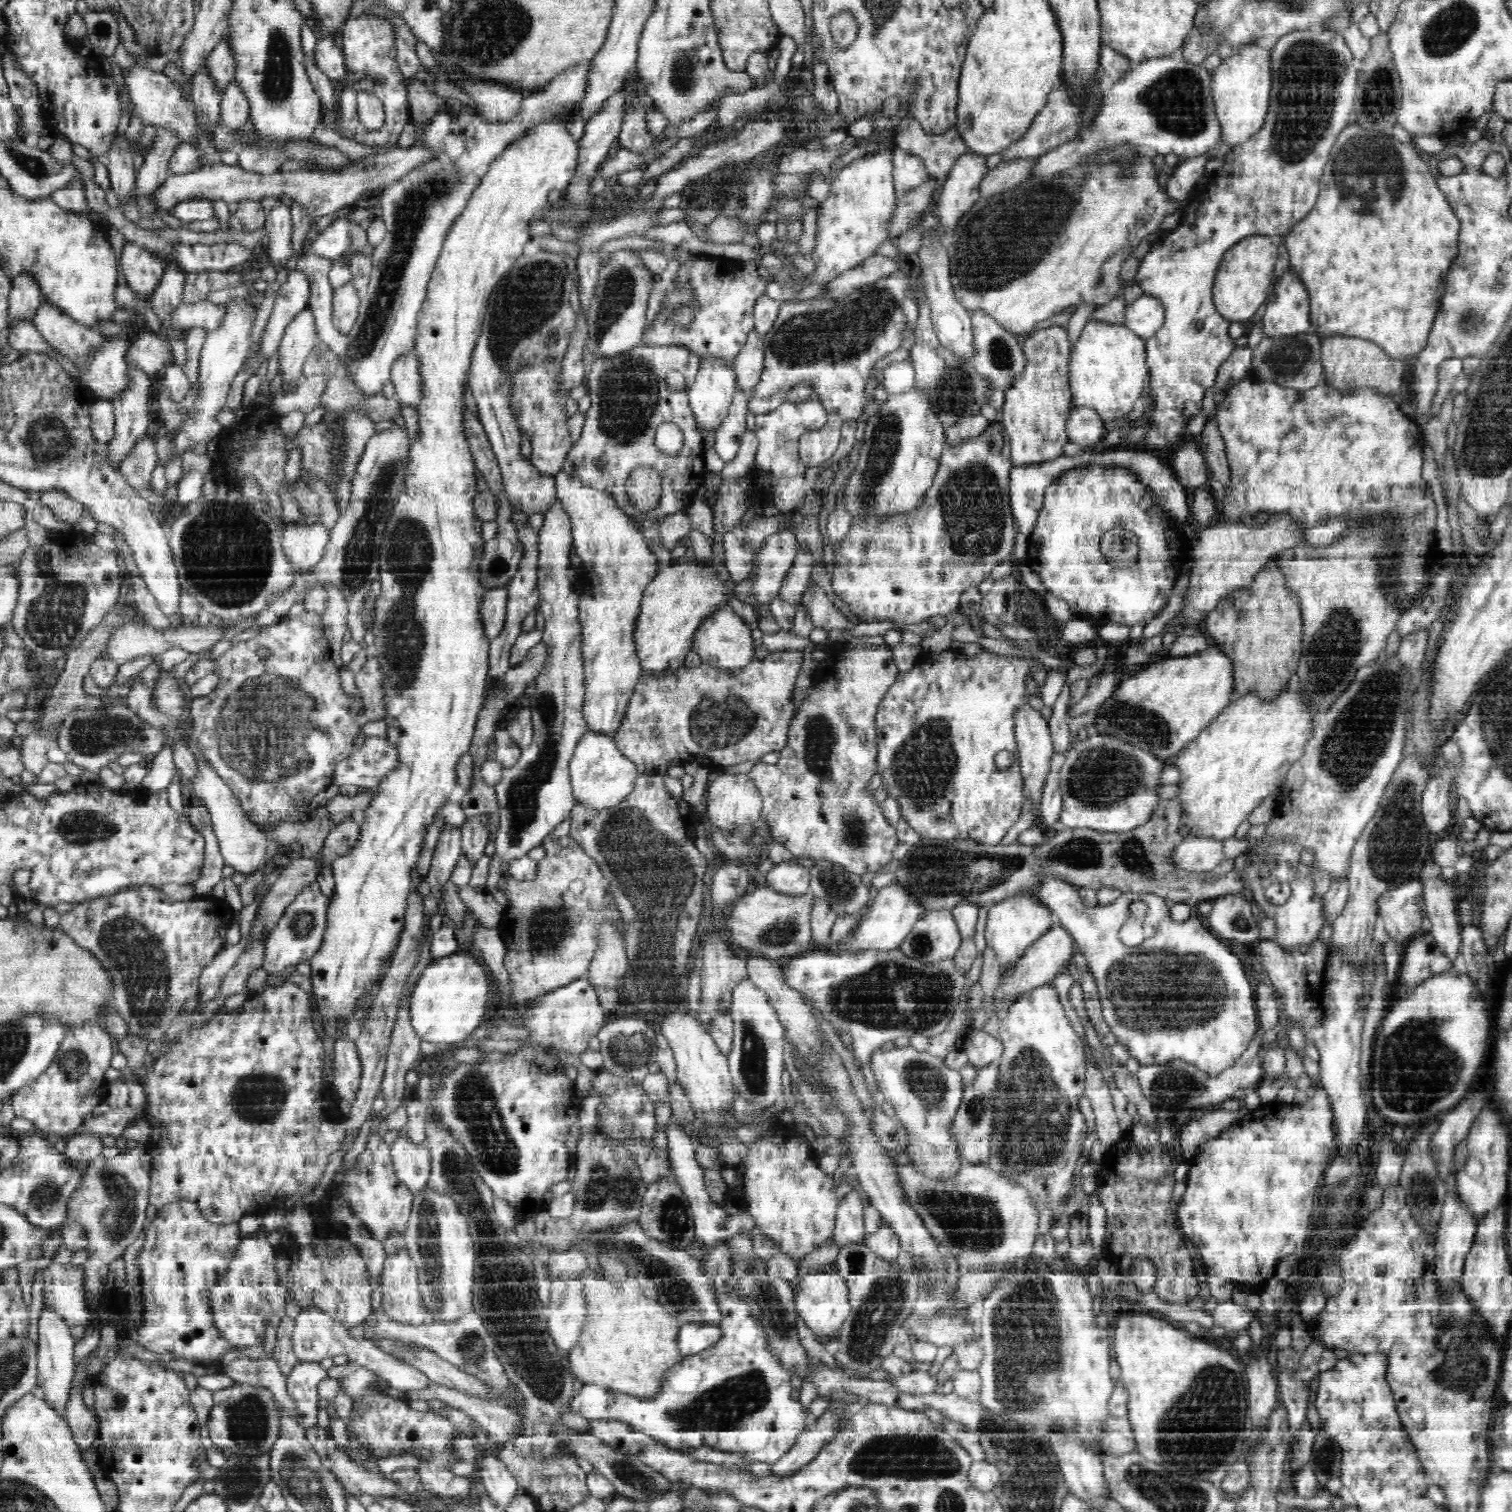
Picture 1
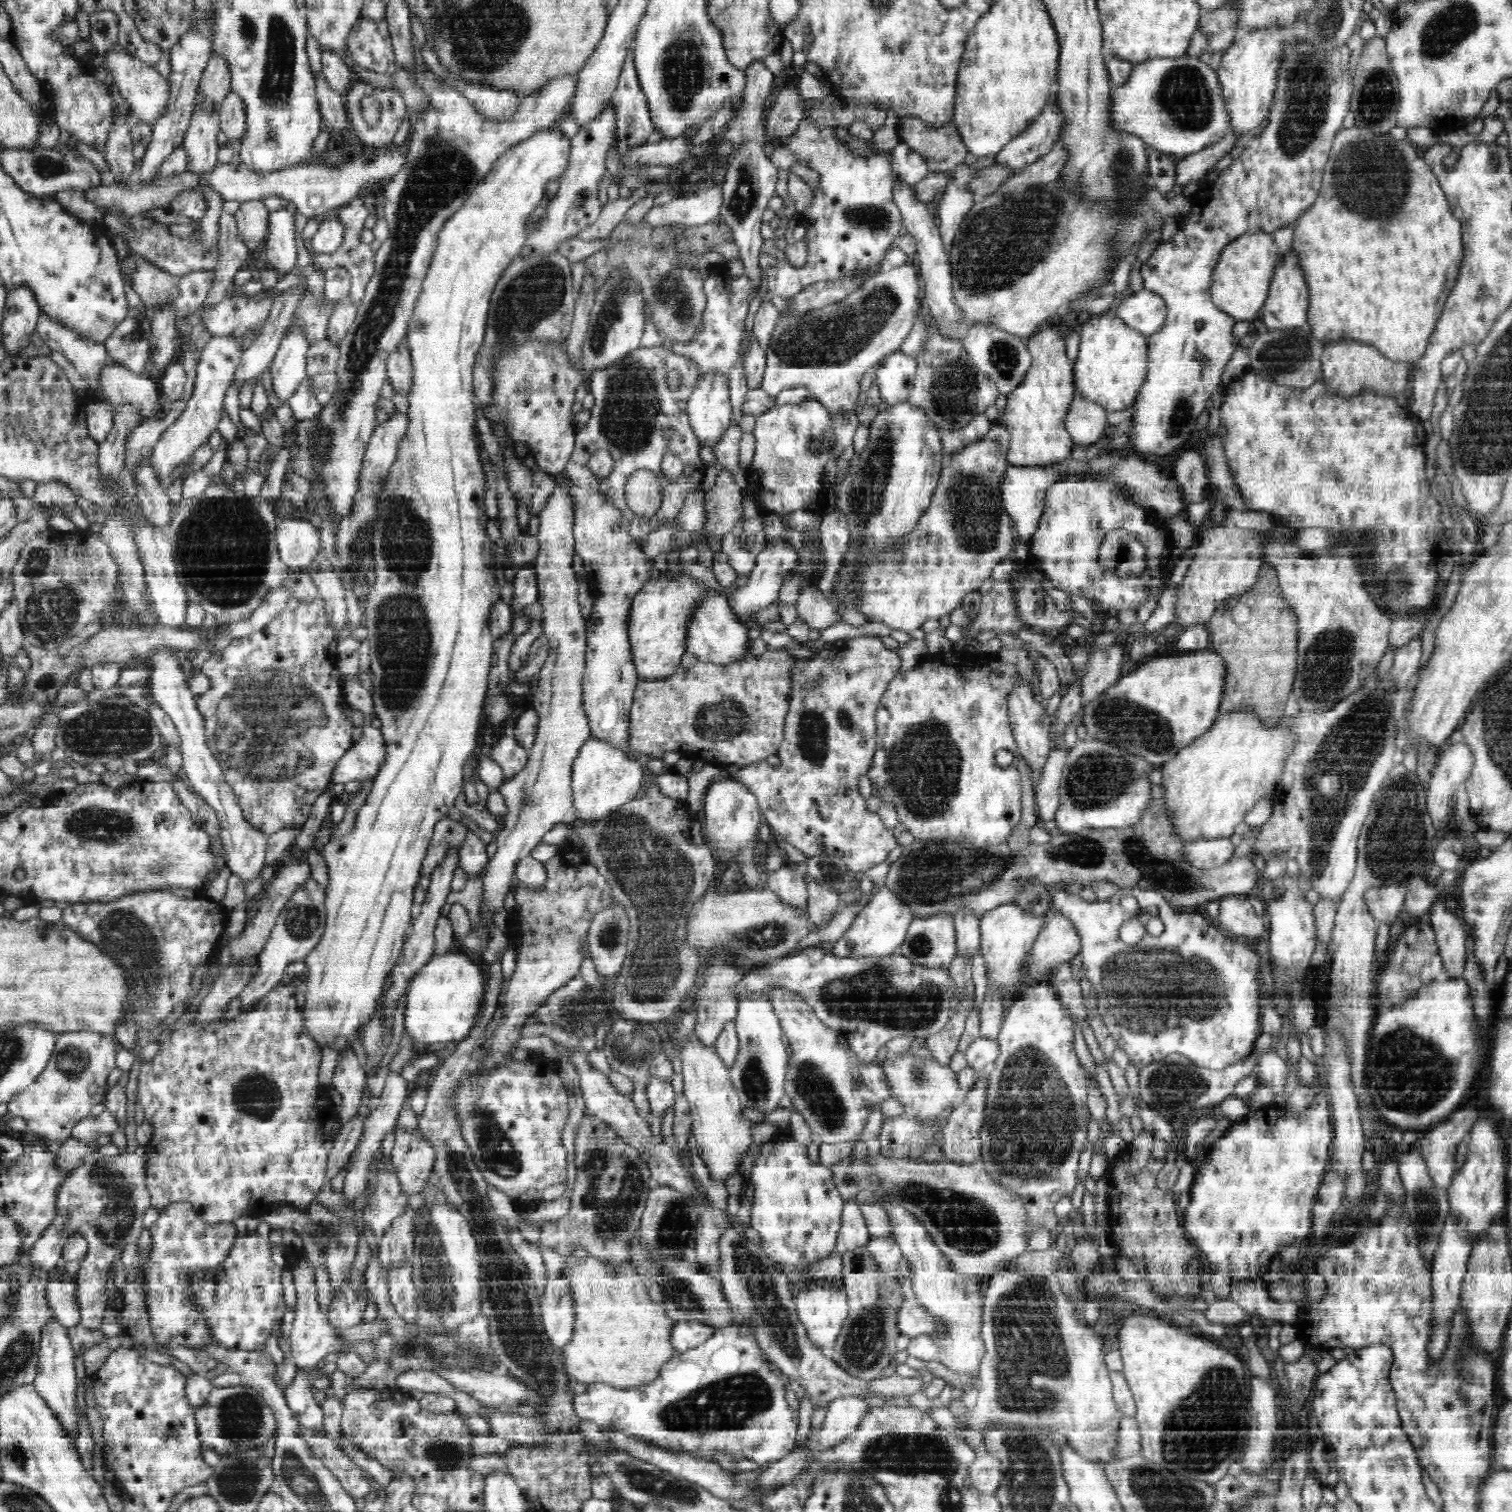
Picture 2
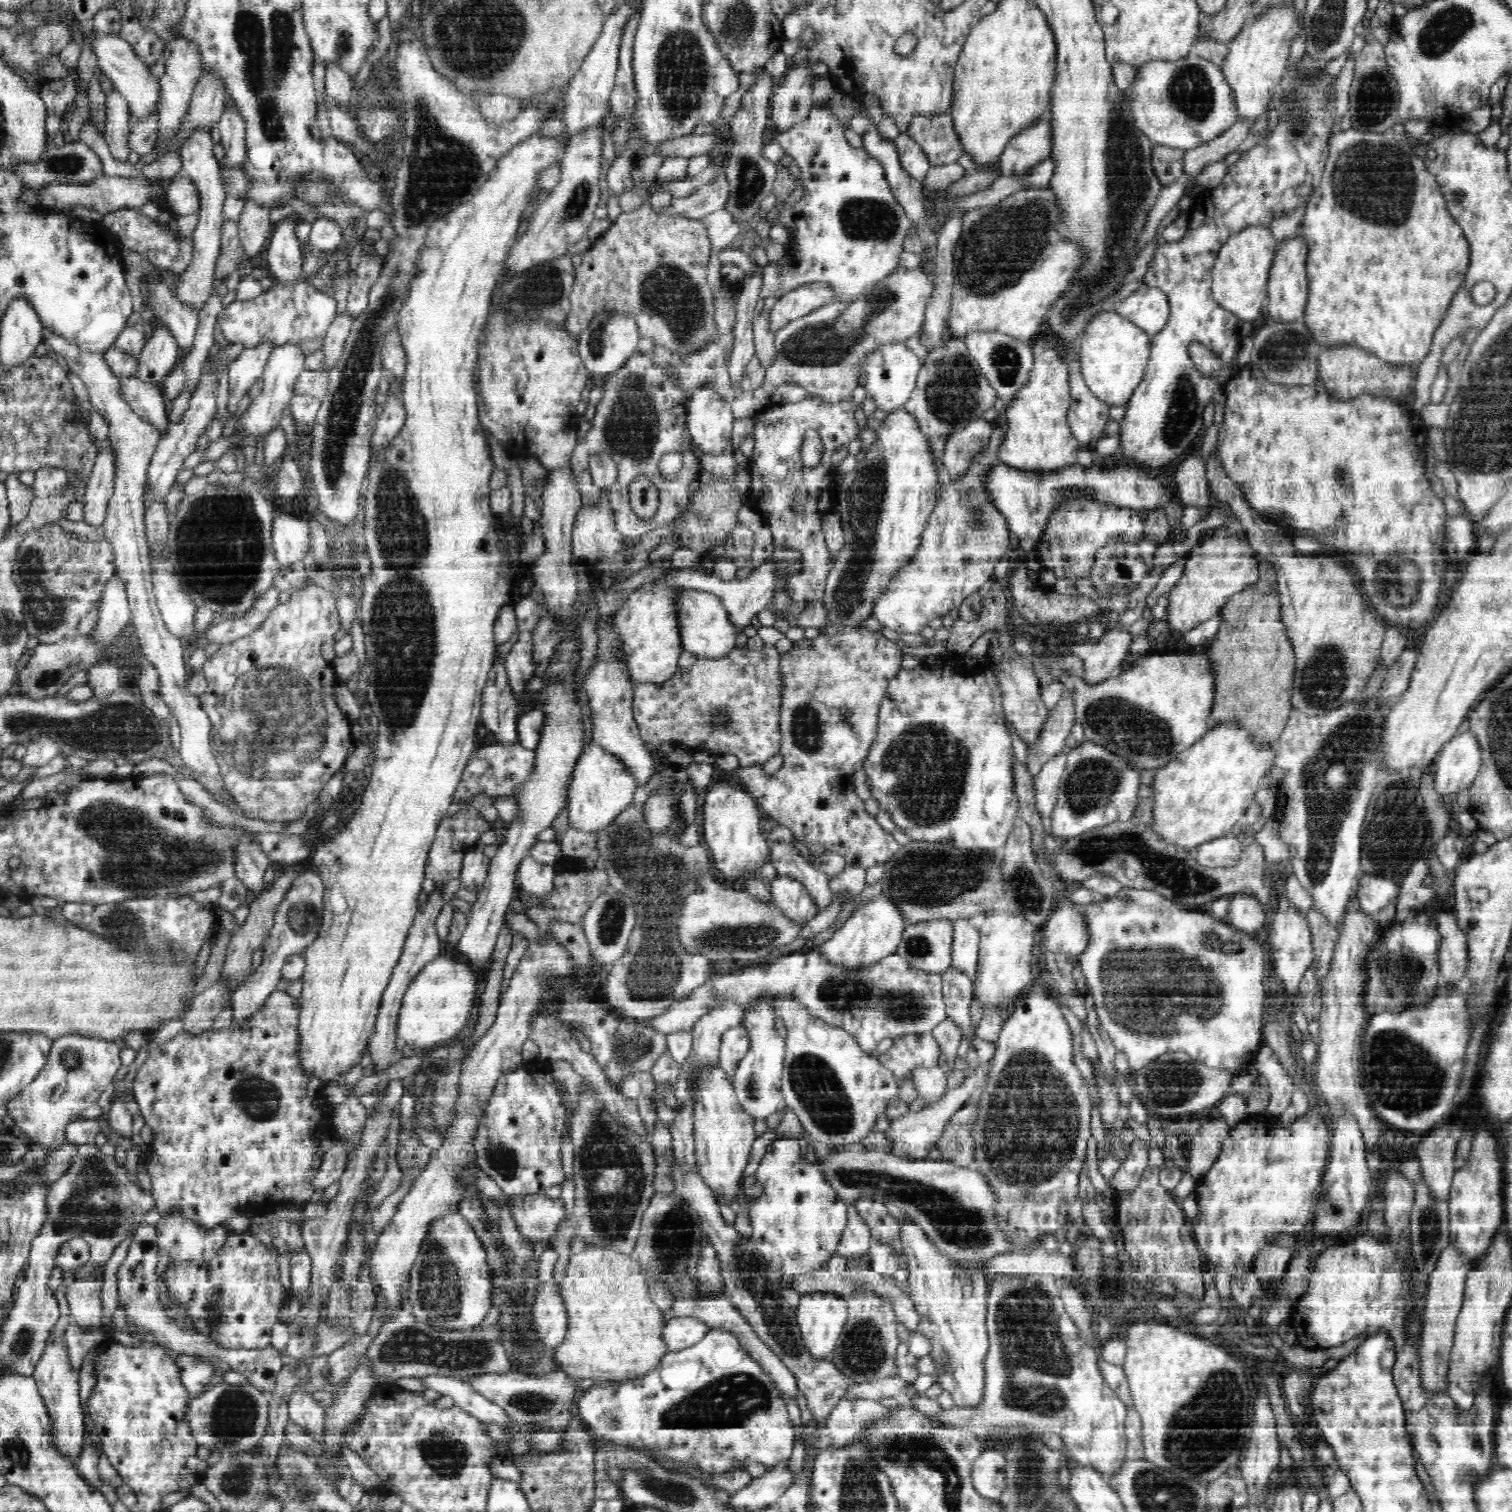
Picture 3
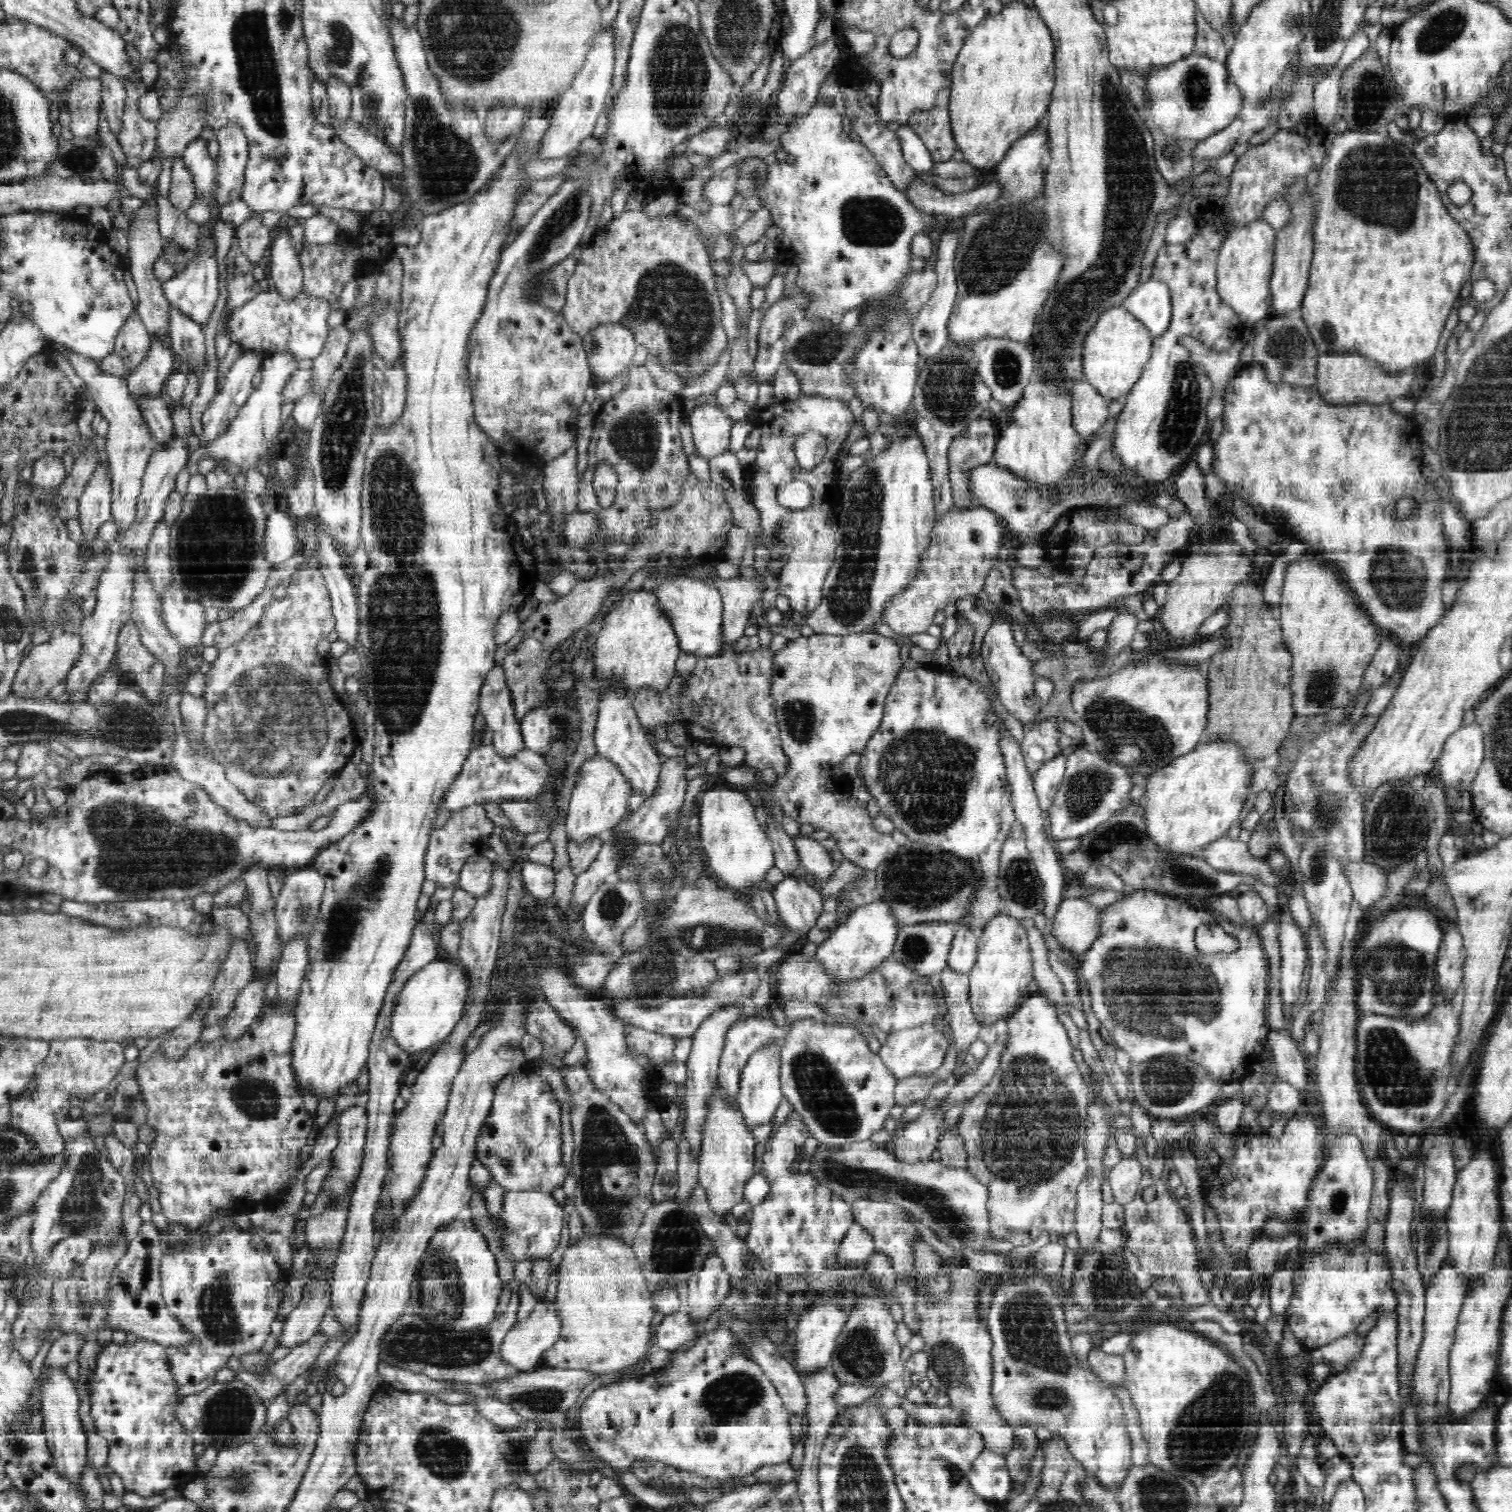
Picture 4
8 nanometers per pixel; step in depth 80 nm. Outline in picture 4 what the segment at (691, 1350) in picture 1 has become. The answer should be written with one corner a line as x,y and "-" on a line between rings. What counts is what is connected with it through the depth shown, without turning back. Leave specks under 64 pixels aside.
679,1310
665,1315
663,1321
655,1327
657,1348
676,1351
688,1340
696,1338
703,1330
703,1324
694,1323
688,1313

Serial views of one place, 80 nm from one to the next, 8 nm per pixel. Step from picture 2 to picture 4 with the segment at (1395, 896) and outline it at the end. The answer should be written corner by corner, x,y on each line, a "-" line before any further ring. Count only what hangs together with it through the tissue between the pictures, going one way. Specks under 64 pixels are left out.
1365,859
1360,862
1346,862
1344,873
1352,887
1353,900
1367,912
1374,909
1377,900
1386,894
1387,874
1375,864
1368,864

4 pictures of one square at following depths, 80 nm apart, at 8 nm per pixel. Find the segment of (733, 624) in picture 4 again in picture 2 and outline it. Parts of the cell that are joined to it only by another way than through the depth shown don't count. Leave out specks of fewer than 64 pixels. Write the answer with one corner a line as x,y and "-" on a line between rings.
786,539
768,540
765,547
758,553
755,566
751,570
746,585
736,588
728,599
734,616
738,617
740,624
750,624
751,615
758,610
765,609
772,602
778,601
778,596
785,576
798,563
797,550

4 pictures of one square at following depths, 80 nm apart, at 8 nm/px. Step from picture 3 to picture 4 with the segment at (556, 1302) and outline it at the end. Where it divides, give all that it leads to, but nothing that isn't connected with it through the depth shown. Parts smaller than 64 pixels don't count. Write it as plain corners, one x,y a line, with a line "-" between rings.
540,1299
533,1308
530,1315
508,1330
502,1344
500,1344
500,1355
504,1361
513,1364
520,1371
535,1370
545,1359
546,1351
558,1342
562,1332
562,1321
558,1318
558,1311
554,1303
547,1304

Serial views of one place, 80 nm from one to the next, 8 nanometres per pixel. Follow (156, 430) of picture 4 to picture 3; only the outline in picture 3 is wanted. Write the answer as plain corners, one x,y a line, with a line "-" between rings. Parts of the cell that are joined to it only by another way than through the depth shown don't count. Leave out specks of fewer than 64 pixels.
132,375
119,380
119,392
123,394
124,402
132,407
136,416
154,425
160,434
165,434
170,420
164,405
164,395
159,386
136,379

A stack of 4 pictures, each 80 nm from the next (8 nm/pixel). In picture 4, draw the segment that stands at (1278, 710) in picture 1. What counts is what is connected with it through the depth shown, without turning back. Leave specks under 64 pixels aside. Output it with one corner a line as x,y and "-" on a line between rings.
1205,740
1193,751
1175,758
1168,766
1148,776
1142,799
1147,836
1162,849
1162,852
1195,855
1206,845
1226,836
1230,826
1238,822
1244,804
1248,800
1250,780
1254,772
1256,772
1254,765
1250,761
1243,760
1242,749
1239,749
1235,742

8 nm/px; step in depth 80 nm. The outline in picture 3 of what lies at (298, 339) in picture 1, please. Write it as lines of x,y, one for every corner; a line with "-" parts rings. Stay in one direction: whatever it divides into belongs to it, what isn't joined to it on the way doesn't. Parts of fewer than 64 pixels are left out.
296,343
277,346
268,356
268,362
264,366
264,374
261,376
263,378
263,389
257,397
249,395
250,404
242,412
242,415
239,415
245,432
248,432
248,436
251,434
251,436
255,437
256,442
258,442
260,435
265,438
268,431
280,426
282,411
288,408
298,377
305,370
304,360
304,353
300,353
300,347

